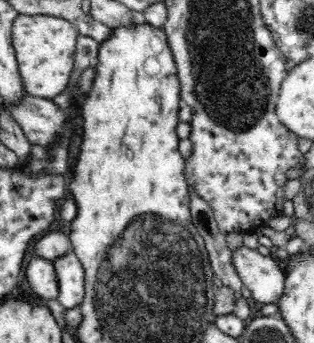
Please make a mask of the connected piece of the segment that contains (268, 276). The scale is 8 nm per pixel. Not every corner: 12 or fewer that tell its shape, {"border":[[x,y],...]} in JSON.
{"border":[[242,245],[231,263],[257,303],[277,303],[286,270]]}

